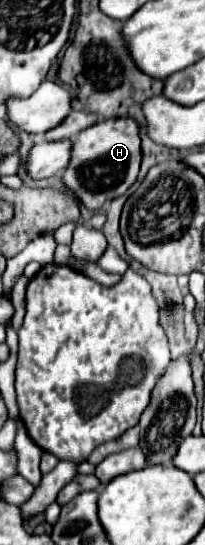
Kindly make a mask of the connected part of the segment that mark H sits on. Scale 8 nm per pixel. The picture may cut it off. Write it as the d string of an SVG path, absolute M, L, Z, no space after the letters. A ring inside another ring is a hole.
M110 118L96 122L94 126L82 130L72 140L70 162L62 172L62 182L76 198L88 208L98 212L106 200L120 198L138 176L140 168L140 136L138 124L132 118Z

